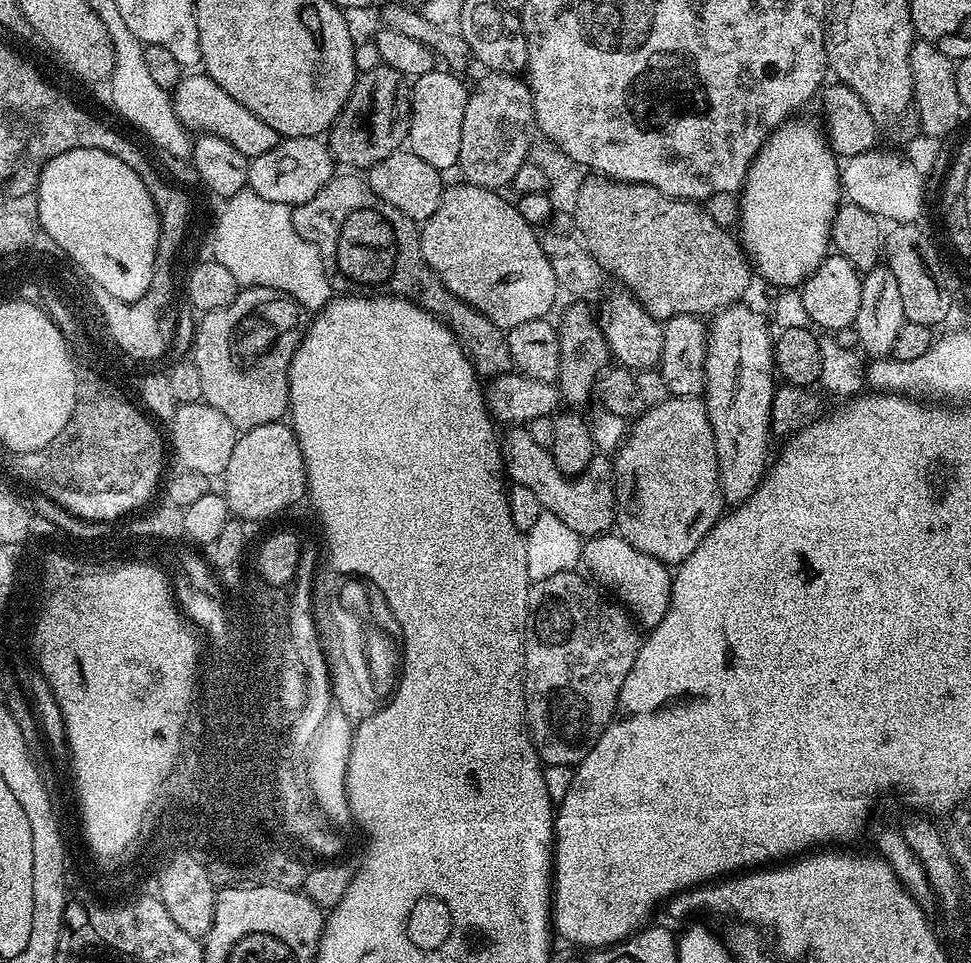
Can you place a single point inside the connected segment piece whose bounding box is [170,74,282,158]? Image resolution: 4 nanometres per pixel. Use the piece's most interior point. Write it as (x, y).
(202, 106)

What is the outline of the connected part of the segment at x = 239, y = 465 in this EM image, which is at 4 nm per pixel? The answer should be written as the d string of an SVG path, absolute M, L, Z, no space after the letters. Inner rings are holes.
M277 422L254 426L237 439L234 454L230 454L230 462L226 462L222 477L222 495L228 503L229 513L235 519L249 522L279 517L286 510L288 500L299 496L303 476L291 433L287 423Z

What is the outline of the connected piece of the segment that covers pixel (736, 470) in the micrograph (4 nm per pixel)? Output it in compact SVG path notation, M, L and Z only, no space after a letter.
M737 302L730 308L721 308L719 312L711 317L708 324L708 349L706 350L706 362L704 363L704 391L702 399L704 409L710 418L710 426L714 430L714 446L716 447L716 457L718 458L718 474L720 475L720 493L724 496L725 505L735 506L741 504L743 500L748 500L750 494L759 486L760 481L766 471L766 460L764 464L764 439L770 436L770 421L772 418L772 397L774 395L774 365L772 362L772 346L774 343L773 333L768 333L770 329L769 321L764 321L764 316L760 312L755 312L752 308L747 308L747 303Z

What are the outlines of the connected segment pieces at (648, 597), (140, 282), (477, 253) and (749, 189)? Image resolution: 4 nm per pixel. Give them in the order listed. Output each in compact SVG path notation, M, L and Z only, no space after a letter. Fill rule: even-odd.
M619 534L587 537L582 544L582 564L583 567L588 567L587 575L601 589L609 588L613 592L611 595L627 609L633 621L641 629L656 628L658 622L666 618L666 610L670 606L673 577L669 565L642 554Z
M89 148L57 152L43 164L35 195L38 215L44 216L46 231L52 232L52 237L60 240L61 246L68 248L68 252L76 256L76 261L84 264L87 272L92 272L92 277L102 290L114 294L114 298L119 300L137 300L146 294L156 274L160 219L150 198L150 190L146 190L142 178L138 178L138 174L134 174L134 170L130 170L122 158L106 154L106 150Z
M459 183L445 187L438 210L423 221L422 258L450 294L474 306L500 328L507 330L547 317L558 287L537 229L518 214L511 199L503 200L499 191Z
M790 119L770 133L767 142L758 150L754 162L748 167L744 186L738 193L738 199L740 199L740 232L738 231L738 243L744 249L744 255L748 257L755 275L759 279L761 276L766 283L773 284L776 290L799 289L804 281L808 279L809 274L824 261L825 256L829 255L832 238L832 219L837 208L842 203L841 165L838 163L838 158L829 148L823 131L817 125L815 128L810 121L800 119Z

